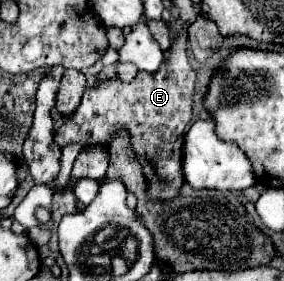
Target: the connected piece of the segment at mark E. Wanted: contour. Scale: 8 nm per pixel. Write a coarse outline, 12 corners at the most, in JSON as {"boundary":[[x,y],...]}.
{"boundary":[[187,30],[159,72],[87,86],[55,142],[131,132],[151,198],[181,192],[195,72]]}

